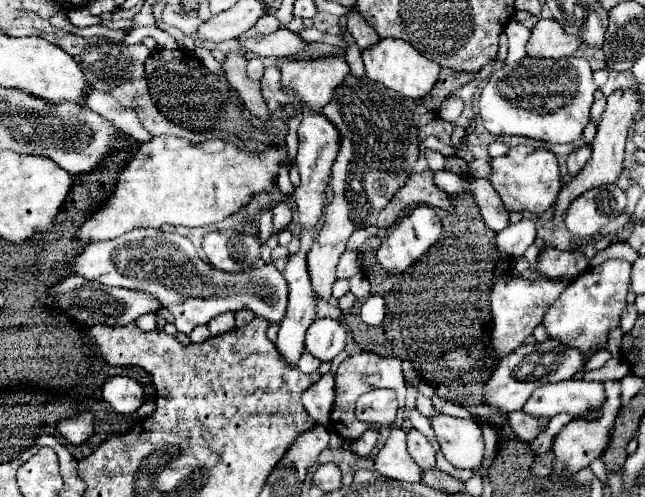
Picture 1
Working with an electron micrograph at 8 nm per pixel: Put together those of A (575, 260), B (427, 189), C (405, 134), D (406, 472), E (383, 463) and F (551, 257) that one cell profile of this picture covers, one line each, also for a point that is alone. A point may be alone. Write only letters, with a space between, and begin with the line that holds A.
A F
B
C
D E

